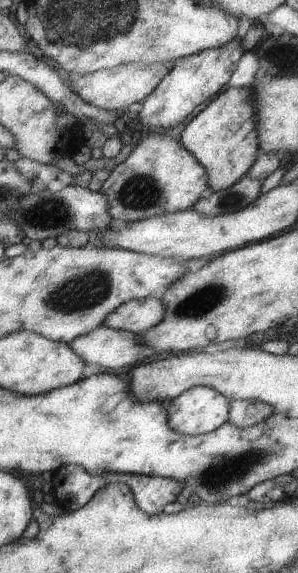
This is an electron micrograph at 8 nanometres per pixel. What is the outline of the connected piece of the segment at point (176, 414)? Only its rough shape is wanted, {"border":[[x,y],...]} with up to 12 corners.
{"border":[[212,387],[173,399],[172,430],[188,436],[229,421],[231,401]]}

